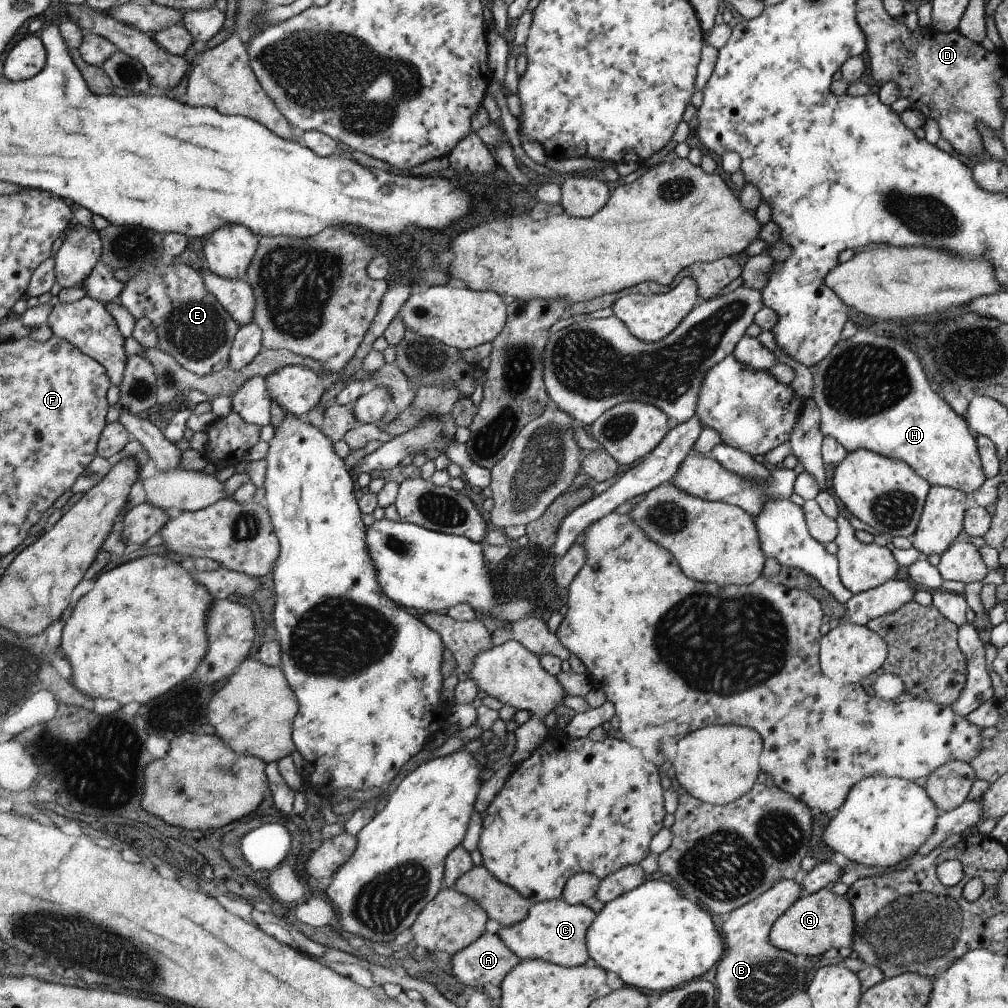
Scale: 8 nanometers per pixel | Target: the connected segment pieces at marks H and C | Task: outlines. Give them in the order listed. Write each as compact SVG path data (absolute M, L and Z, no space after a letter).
M858 330L852 338L840 340L830 348L828 356L822 358L811 373L814 386L809 399L820 410L822 436L832 436L847 453L864 448L892 460L902 460L931 486L958 488L968 497L987 480L978 456L976 435L930 386L921 362L910 346Z
M564 899L533 904L528 916L515 926L501 925L496 936L520 958L520 960L540 959L562 967L583 966L590 963L586 950L586 932L594 922L596 912L584 904L571 905Z

